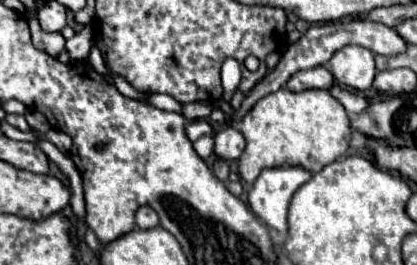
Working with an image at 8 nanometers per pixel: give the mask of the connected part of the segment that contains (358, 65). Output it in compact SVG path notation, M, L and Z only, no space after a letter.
M343 46L329 60L329 70L339 86L369 90L375 78L373 52L363 46Z

